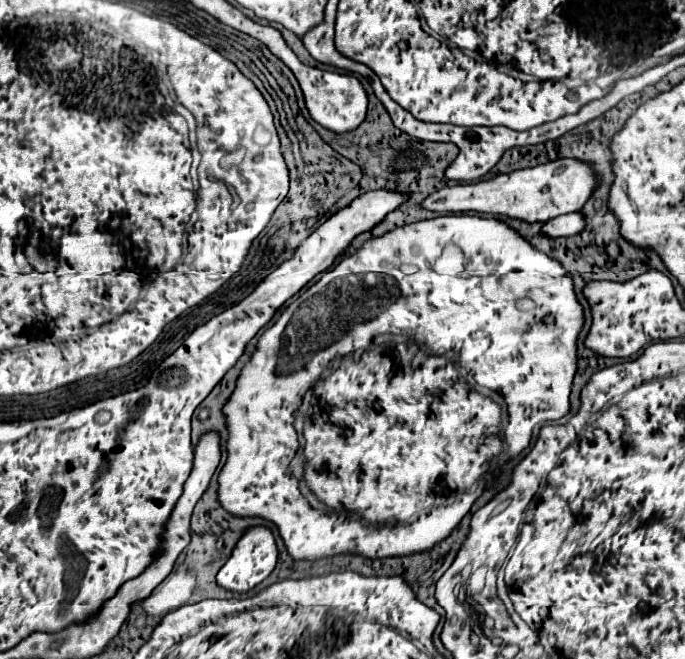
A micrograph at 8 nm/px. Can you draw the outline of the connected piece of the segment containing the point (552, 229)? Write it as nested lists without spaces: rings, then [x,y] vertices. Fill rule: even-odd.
[[[579,212],[563,214],[559,218],[553,218],[551,222],[541,226],[541,234],[547,234],[547,238],[559,238],[559,236],[573,236],[581,232],[585,226],[583,216]]]

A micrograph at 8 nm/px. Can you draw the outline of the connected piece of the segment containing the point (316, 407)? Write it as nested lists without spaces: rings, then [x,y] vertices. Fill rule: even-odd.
[[[469,214],[439,216],[439,218],[425,220],[425,222],[407,224],[403,228],[395,228],[379,238],[373,238],[373,240],[365,242],[365,246],[359,252],[355,252],[351,258],[345,258],[333,270],[323,274],[323,278],[317,284],[307,288],[307,292],[303,292],[287,310],[283,310],[277,324],[273,326],[273,330],[271,328],[265,330],[261,340],[257,342],[257,348],[251,354],[251,360],[243,366],[243,370],[239,374],[235,392],[231,394],[229,402],[223,408],[223,414],[227,416],[227,430],[229,430],[229,440],[227,440],[227,454],[229,456],[227,456],[227,464],[223,466],[223,470],[219,474],[219,502],[225,510],[229,510],[235,516],[259,516],[259,518],[265,518],[265,520],[271,520],[273,524],[277,524],[279,534],[281,534],[291,558],[295,558],[295,560],[319,560],[319,558],[341,554],[341,552],[357,552],[357,554],[363,554],[365,558],[387,558],[387,556],[405,556],[405,554],[429,550],[429,548],[433,548],[433,544],[441,542],[443,538],[447,538],[451,534],[451,530],[459,524],[461,518],[470,512],[476,499],[484,492],[484,485],[479,484],[479,480],[483,478],[485,466],[491,462],[491,458],[495,458],[499,452],[505,450],[503,438],[507,438],[507,452],[509,454],[521,454],[529,446],[531,432],[537,424],[555,422],[569,412],[571,380],[577,370],[577,336],[579,336],[581,328],[583,328],[583,308],[575,298],[573,282],[571,282],[569,274],[563,270],[563,266],[557,260],[549,258],[547,254],[535,250],[515,230],[507,228],[503,222],[499,222],[495,218],[477,218],[477,216],[469,216]],[[456,246],[465,256],[465,262],[463,262],[465,270],[457,276],[441,275],[432,271],[431,267],[440,257],[443,249],[453,249]],[[325,314],[329,314],[327,324],[325,324]],[[379,334],[393,334],[393,336],[409,338],[421,350],[417,346],[409,348],[403,342],[401,344],[391,342],[385,346],[371,346],[373,336],[379,336]],[[353,354],[361,354],[361,358],[355,360]],[[445,356],[457,358],[459,366],[467,368],[469,376],[473,378],[473,384],[499,394],[503,398],[503,404],[473,390],[473,386],[467,384],[465,376],[457,374],[457,366]],[[323,370],[327,370],[325,376],[321,376]],[[313,386],[315,386],[315,398],[309,408],[309,420],[305,422],[305,430],[303,430],[305,446],[301,450],[305,456],[305,486],[317,498],[321,498],[327,506],[349,508],[345,512],[327,512],[327,510],[313,508],[309,504],[309,500],[305,500],[305,496],[301,494],[299,478],[293,476],[293,470],[289,466],[293,456],[297,456],[297,450],[299,450],[297,432],[295,432],[295,412],[299,410],[305,392]],[[351,510],[361,512],[367,522],[357,518]],[[413,514],[419,514],[421,518],[413,524],[401,524],[401,522],[409,520]]]

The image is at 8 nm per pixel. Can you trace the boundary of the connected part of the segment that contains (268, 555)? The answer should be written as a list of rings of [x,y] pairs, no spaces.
[[[251,526],[243,530],[239,542],[233,548],[231,558],[225,562],[223,574],[217,574],[217,584],[223,586],[225,590],[245,594],[251,588],[255,588],[259,582],[263,582],[275,568],[277,564],[277,546],[271,530],[267,526]]]

